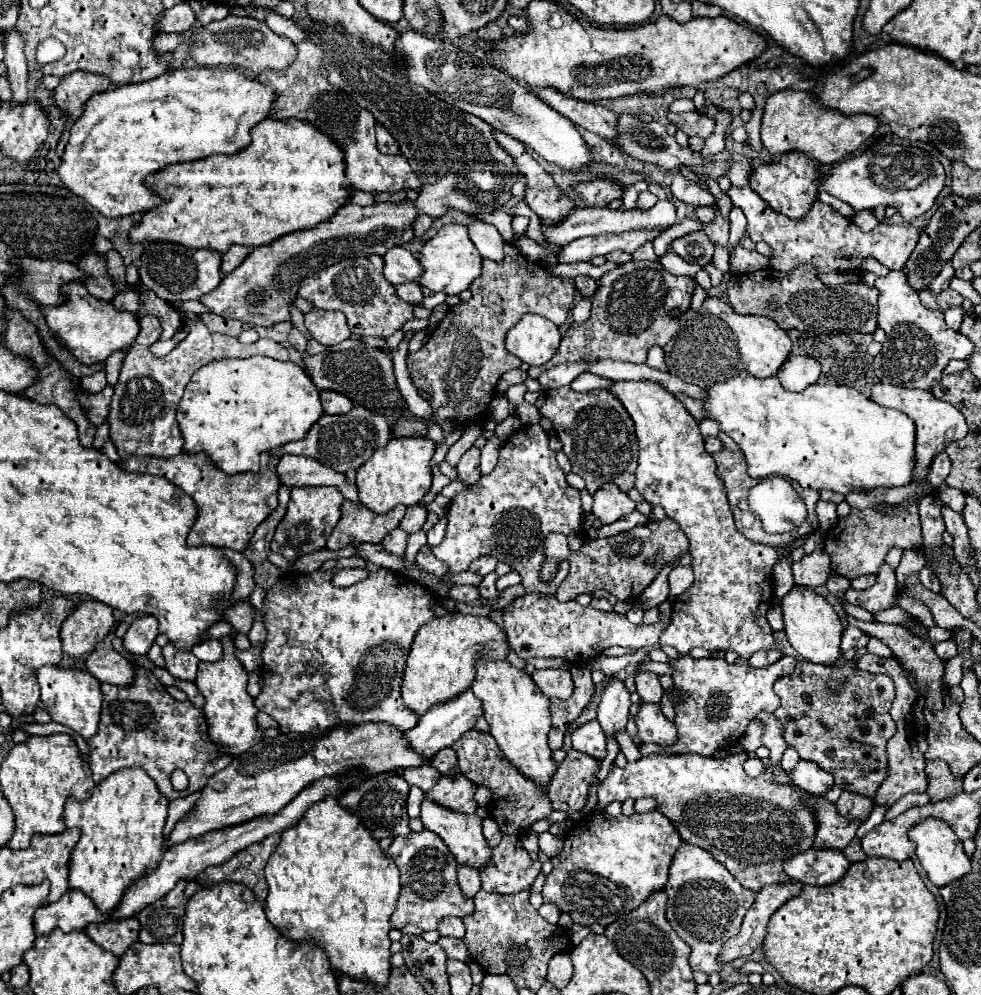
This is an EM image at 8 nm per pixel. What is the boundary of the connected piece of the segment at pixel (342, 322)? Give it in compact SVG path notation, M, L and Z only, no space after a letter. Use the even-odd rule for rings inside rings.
M312 309L304 315L306 327L318 343L330 347L344 339L348 339L352 333L348 331L346 317L342 311L324 311L324 309Z

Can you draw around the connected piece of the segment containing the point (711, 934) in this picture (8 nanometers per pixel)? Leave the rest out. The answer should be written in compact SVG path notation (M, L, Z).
M688 843L676 851L674 861L670 865L670 879L664 889L668 895L666 917L670 925L676 929L676 933L690 945L692 969L708 975L720 973L722 971L722 963L718 961L720 949L732 935L740 931L742 919L754 903L754 893L736 883L730 871L716 859L712 859L708 851L692 847Z

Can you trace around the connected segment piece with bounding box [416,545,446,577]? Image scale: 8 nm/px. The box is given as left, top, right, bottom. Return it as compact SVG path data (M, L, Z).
M428 545L418 551L418 555L416 555L416 565L420 567L422 573L432 573L432 575L436 575L436 577L442 577L442 575L446 573L446 571L444 571L444 563L440 563L440 561L432 555L432 551L430 551Z

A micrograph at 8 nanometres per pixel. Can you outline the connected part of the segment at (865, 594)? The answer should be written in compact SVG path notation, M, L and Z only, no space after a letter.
M884 563L884 567L880 567L878 581L870 589L864 589L864 591L848 589L848 603L860 605L870 613L878 613L878 611L894 607L896 597L898 597L896 575L886 563Z

